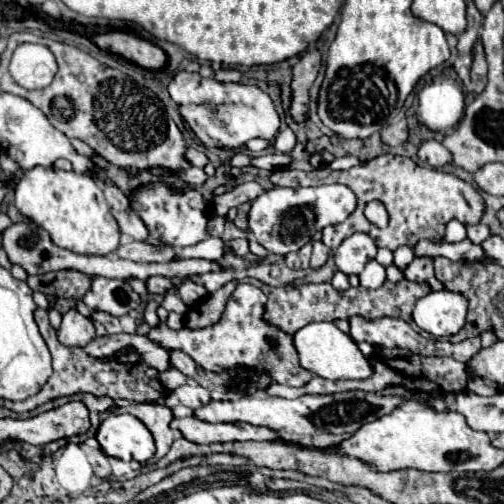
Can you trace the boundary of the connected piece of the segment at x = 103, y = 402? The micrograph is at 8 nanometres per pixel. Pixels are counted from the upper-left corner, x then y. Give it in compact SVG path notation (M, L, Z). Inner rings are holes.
M89 394L89 400L79 398L79 396L77 396L77 400L83 400L85 404L89 404L89 412L91 412L91 430L89 430L89 436L93 436L95 430L97 430L97 426L99 426L99 416L103 412L111 410L115 406L115 402L108 396L95 397L93 394Z

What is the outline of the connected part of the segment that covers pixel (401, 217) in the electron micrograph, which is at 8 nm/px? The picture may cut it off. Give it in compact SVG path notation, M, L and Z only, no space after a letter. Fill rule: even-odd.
M381 154L377 158L361 162L359 166L353 166L349 170L339 170L339 172L329 170L327 166L319 166L311 172L285 168L285 170L275 170L269 176L269 180L275 186L287 186L287 188L303 188L303 186L317 186L317 184L345 184L355 192L359 200L355 212L345 222L323 228L323 244L331 250L339 248L339 244L355 232L369 234L377 246L385 246L389 250L395 250L397 246L403 246L403 244L413 248L421 238L441 242L445 224L449 220L457 218L463 224L477 224L483 216L483 198L471 184L443 170L419 166L405 156ZM371 200L379 200L385 204L385 210L389 214L387 228L377 228L365 218L363 210Z

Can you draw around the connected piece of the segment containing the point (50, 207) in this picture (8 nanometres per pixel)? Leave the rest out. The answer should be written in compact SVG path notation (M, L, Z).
M35 166L27 170L15 186L15 208L31 222L45 228L59 248L67 248L75 254L105 256L119 246L119 226L111 216L103 190L87 174Z

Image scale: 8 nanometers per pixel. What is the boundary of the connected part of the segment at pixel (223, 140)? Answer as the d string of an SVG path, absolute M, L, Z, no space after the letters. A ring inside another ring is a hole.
M177 72L169 84L171 98L179 104L179 112L205 148L231 148L243 150L253 138L273 140L279 132L281 118L267 92L257 86L217 82L203 78L199 72Z

